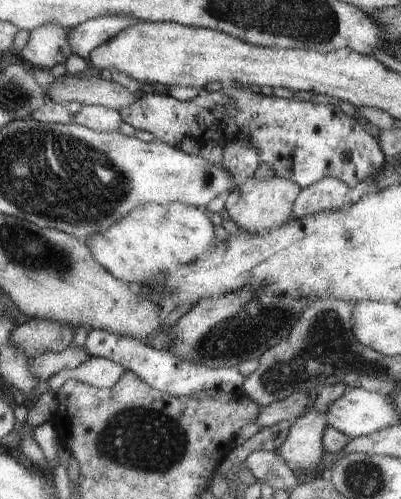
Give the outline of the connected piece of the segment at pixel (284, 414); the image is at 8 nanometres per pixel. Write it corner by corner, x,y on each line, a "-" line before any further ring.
309,391
289,395
280,402
272,402
268,406
261,408
260,414
257,414
256,424
262,428
278,424
284,420
297,419
308,406

